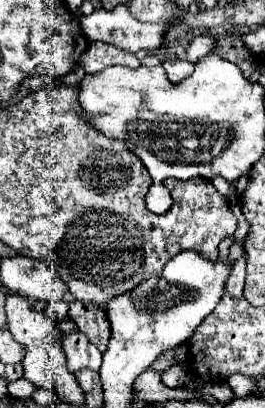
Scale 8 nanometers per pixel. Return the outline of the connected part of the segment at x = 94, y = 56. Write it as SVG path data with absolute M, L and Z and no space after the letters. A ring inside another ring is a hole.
M99 41L91 42L81 56L81 66L85 72L101 72L103 68L117 66L117 64L129 66L129 68L141 66L141 62L135 54L129 54L121 48L115 48L115 46L109 46L109 44Z

